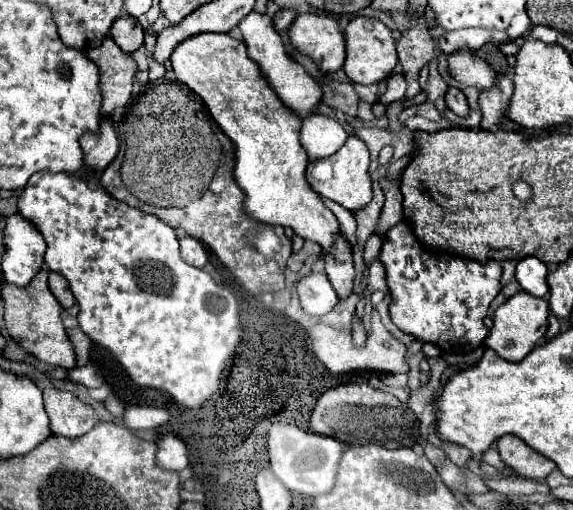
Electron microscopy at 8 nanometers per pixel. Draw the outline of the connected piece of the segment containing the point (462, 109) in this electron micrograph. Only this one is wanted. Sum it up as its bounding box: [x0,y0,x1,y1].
[446,88,470,116]

